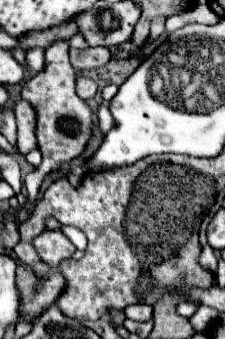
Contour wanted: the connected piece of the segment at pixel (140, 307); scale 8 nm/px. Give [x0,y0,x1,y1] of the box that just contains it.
[124,304,152,322]

